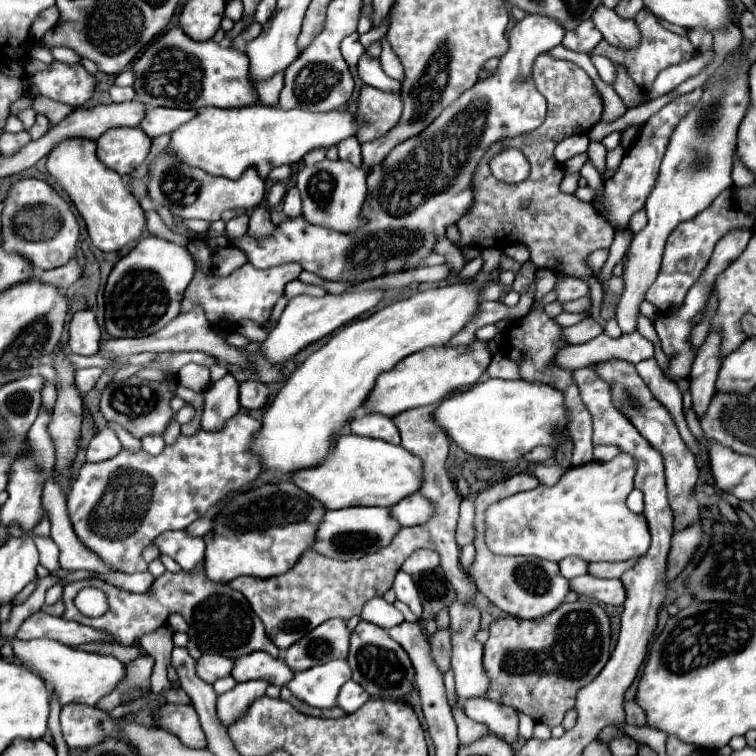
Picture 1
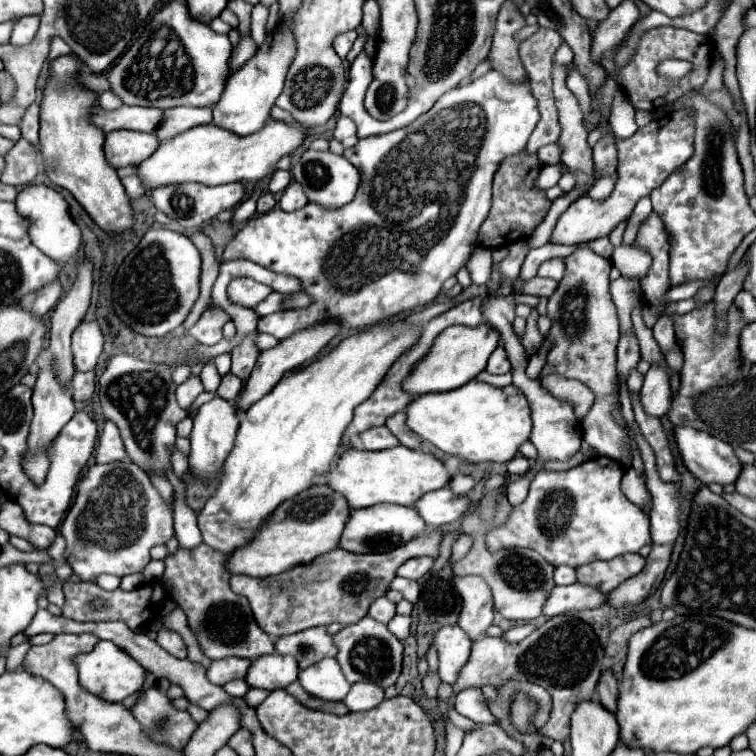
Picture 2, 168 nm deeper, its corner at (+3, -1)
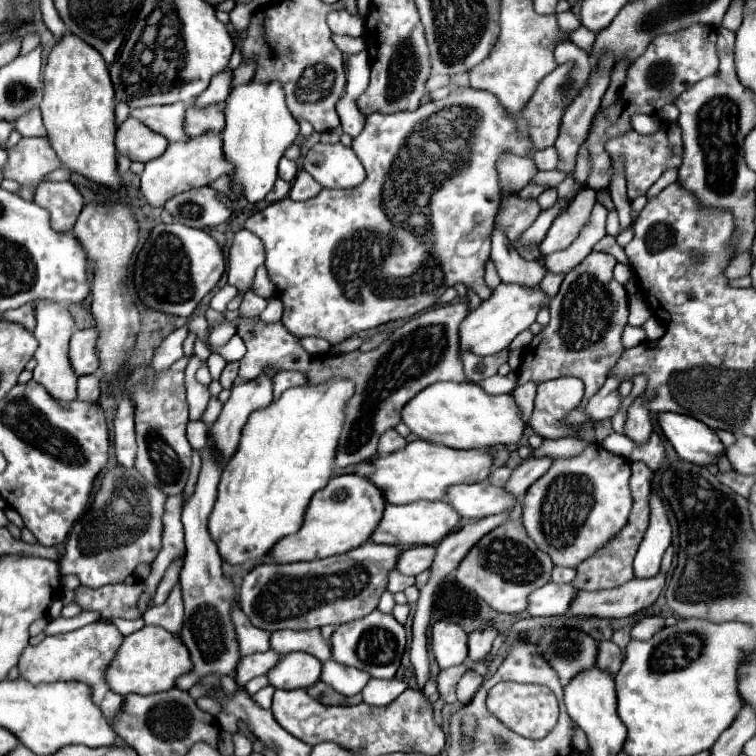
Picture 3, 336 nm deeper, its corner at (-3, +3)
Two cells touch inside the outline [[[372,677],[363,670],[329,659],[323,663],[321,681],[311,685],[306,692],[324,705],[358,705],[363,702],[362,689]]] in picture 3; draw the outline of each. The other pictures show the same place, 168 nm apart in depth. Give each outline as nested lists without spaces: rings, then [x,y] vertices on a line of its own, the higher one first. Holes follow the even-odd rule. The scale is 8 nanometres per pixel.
[[[331,660],[323,663],[321,682],[329,684],[336,692],[344,696],[355,696],[362,693],[372,675],[367,675],[363,670],[338,664],[338,661]]]
[[[321,681],[311,685],[311,688],[306,689],[306,692],[308,692],[312,698],[324,705],[352,706],[363,702],[361,693],[355,696],[344,696],[336,692],[329,684],[322,683]]]

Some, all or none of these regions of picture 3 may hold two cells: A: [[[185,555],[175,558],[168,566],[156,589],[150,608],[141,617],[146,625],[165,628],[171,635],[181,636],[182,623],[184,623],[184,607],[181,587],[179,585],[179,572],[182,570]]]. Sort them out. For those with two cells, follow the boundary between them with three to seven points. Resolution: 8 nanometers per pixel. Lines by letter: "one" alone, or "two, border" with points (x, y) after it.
A: two, border (178, 583), (171, 589), (162, 603), (159, 605), (152, 604)

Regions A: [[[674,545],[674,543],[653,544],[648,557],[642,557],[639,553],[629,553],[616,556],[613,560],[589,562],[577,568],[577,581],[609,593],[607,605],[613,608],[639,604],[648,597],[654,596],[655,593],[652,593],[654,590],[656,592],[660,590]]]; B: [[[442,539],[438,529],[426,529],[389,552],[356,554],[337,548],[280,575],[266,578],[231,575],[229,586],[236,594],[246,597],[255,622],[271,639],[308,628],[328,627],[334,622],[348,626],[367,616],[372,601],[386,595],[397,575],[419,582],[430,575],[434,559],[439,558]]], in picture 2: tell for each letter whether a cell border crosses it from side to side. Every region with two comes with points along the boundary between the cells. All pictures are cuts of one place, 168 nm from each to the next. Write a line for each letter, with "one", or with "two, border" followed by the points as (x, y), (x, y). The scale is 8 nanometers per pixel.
A: two, border (645, 557), (645, 563), (639, 571), (608, 592)
B: two, border (433, 559), (428, 555), (410, 557), (397, 568), (397, 574)

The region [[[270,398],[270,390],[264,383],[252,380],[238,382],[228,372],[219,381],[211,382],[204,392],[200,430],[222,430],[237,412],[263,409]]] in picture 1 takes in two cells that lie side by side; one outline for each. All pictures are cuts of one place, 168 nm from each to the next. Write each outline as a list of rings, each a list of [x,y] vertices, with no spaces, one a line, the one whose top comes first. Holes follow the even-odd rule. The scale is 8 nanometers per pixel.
[[[227,373],[219,381],[211,382],[204,392],[204,405],[200,411],[200,430],[219,431],[242,411],[239,404],[239,382]]]
[[[252,380],[239,382],[239,404],[243,411],[263,409],[270,398],[270,390],[264,383]]]

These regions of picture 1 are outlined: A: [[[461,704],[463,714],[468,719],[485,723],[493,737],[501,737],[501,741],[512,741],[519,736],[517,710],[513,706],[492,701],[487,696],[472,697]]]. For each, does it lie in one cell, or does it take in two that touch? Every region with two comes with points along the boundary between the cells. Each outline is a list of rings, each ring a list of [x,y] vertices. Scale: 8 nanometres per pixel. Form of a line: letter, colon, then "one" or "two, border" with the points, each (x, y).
A: one

